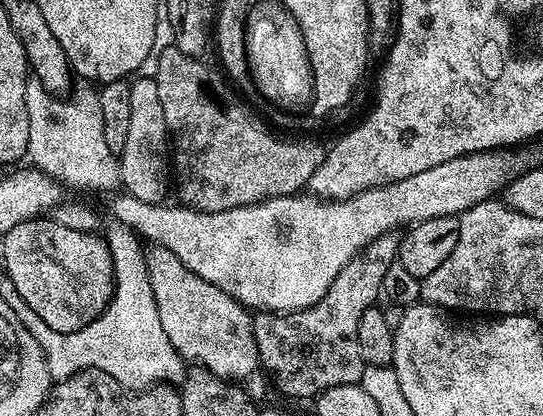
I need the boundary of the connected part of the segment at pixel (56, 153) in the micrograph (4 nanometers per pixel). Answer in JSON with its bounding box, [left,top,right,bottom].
[24,77,121,191]

